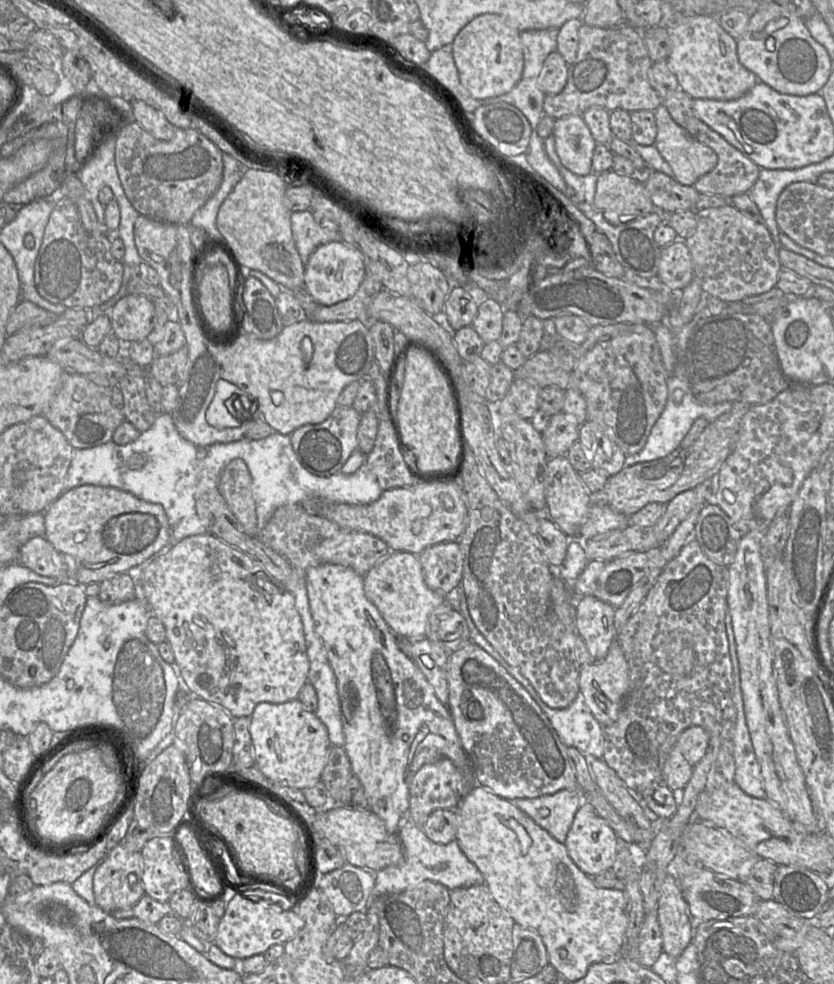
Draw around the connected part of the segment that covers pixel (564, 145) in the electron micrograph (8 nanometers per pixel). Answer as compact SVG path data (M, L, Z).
M568 115L555 120L552 135L561 163L574 174L592 172L592 156L596 146L582 115Z

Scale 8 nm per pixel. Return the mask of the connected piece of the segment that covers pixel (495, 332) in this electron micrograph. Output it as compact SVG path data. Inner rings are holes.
M490 297L478 305L478 311L471 326L484 343L499 340L503 313L504 307Z

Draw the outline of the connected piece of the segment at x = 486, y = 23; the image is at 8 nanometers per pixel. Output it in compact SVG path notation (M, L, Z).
M483 14L471 20L455 37L452 53L460 82L475 99L505 94L521 79L524 56L520 31L502 16Z

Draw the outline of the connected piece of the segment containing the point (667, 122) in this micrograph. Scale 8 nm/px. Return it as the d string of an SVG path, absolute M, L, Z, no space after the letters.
M663 104L654 111L654 115L657 125L655 147L672 168L674 178L682 185L693 186L700 177L715 168L718 161L717 154L680 127Z

